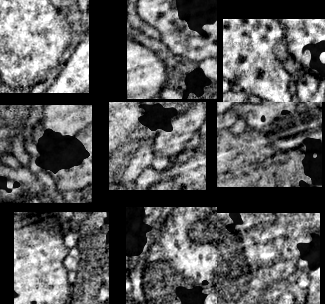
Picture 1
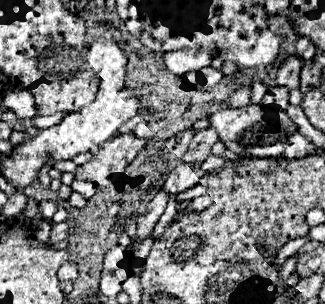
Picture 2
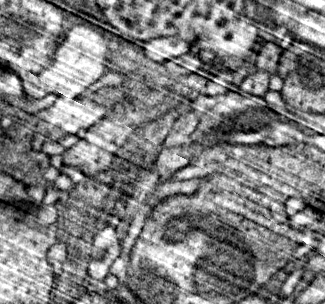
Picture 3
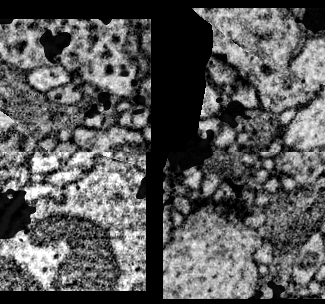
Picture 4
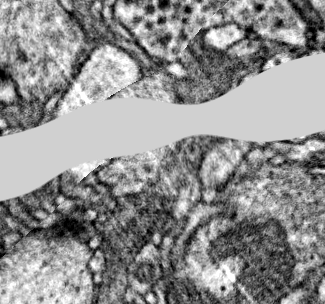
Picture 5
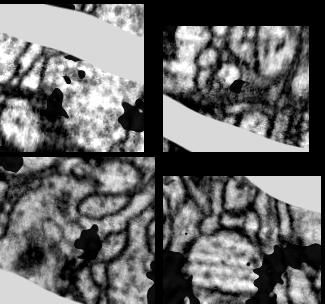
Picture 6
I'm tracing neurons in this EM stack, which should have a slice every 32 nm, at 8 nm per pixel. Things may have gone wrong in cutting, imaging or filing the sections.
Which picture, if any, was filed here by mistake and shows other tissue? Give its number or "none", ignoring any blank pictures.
6

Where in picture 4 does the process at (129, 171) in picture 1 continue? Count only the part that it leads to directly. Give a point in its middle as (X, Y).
(21, 178)

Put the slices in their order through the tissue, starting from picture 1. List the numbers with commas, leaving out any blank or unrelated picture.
1, 5, 4, 3, 2

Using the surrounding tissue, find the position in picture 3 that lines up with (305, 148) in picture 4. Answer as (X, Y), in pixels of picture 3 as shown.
(71, 130)

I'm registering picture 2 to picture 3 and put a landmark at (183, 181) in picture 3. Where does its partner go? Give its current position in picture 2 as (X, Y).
(194, 198)

